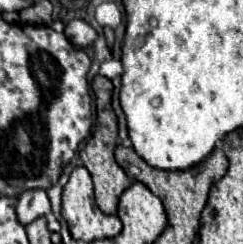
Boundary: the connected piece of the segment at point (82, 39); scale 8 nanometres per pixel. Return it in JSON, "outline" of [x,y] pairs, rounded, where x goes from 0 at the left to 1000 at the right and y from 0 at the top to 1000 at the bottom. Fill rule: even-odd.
{"outline":[[[292,82],[276,107],[267,107],[267,139],[276,156],[292,156],[292,172],[325,197],[358,197],[374,189],[391,164],[399,164],[399,131],[383,123],[383,107],[366,107],[358,90],[342,82]]]}

